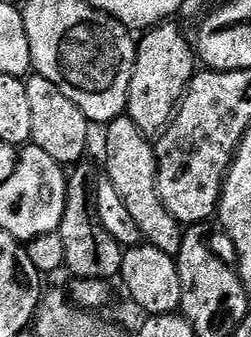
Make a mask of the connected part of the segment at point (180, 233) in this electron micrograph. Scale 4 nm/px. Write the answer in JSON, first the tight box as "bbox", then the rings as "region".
{"bbox":[104,114,185,256],"region":[[[127,114],[111,120],[105,132],[108,132],[104,136],[104,168],[108,171],[105,172],[106,178],[118,192],[127,213],[134,218],[143,243],[162,250],[162,254],[177,256],[182,250],[185,229],[170,214],[170,210],[162,206],[162,198],[156,189],[158,166],[153,141],[140,133]]]}

